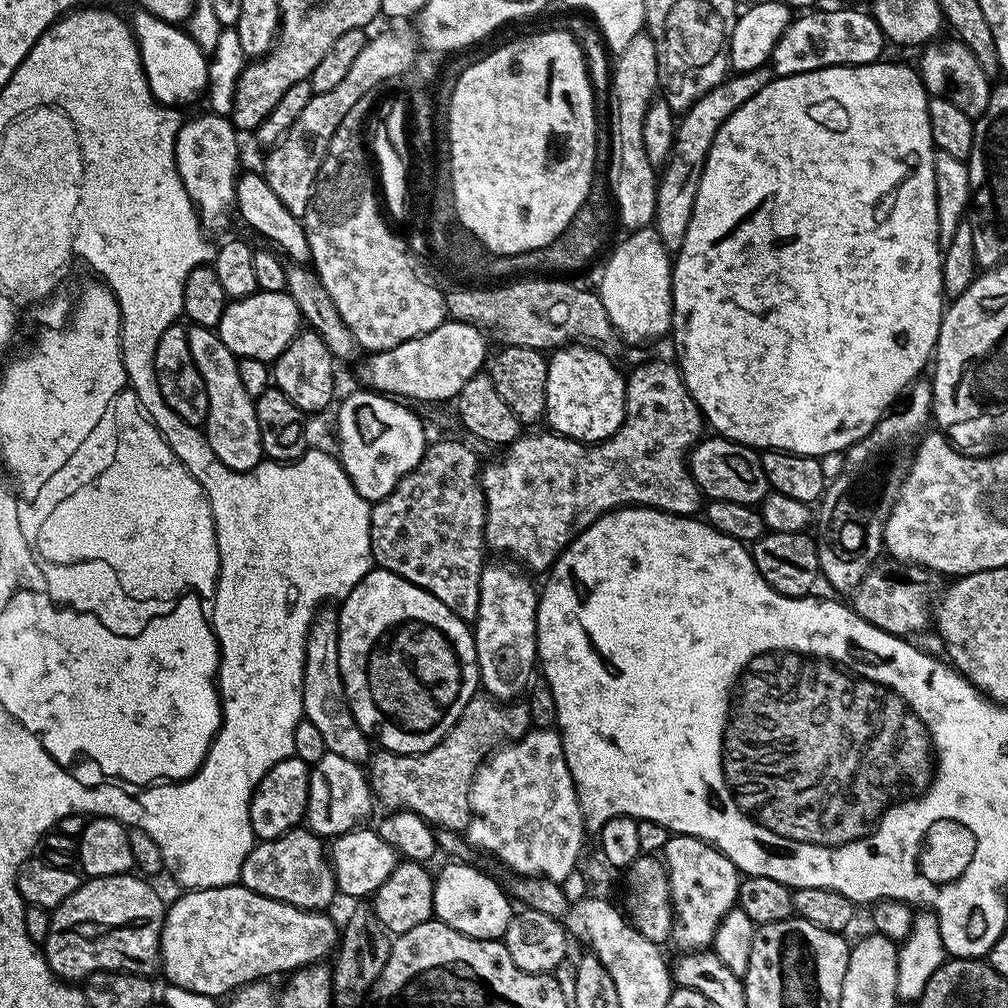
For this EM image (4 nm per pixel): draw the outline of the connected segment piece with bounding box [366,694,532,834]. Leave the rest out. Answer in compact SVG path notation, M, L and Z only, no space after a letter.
M478 694L470 698L470 702L466 702L466 710L462 710L458 722L430 750L418 754L377 751L367 765L366 775L371 783L375 799L379 803L381 800L386 806L385 809L413 812L437 829L460 834L467 829L472 817L470 810L472 780L476 777L476 771L480 769L480 765L492 755L495 749L513 740L521 740L531 728L532 719L527 703L501 702L487 694Z

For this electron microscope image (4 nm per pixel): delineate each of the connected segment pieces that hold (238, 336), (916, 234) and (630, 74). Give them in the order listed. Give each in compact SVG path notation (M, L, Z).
M257 290L252 296L232 300L222 314L218 329L222 342L238 358L258 359L275 362L282 350L290 346L293 338L302 331L302 317L294 298L285 290L282 292L262 292Z
M858 64L855 66L841 66L839 68L819 68L813 72L803 72L793 76L776 76L754 98L750 98L718 130L714 142L710 146L710 154L706 158L706 166L702 170L702 178L698 182L698 194L694 198L694 214L690 218L690 226L686 226L686 238L682 238L682 246L675 253L672 266L673 290L673 318L670 331L671 338L676 339L676 348L680 351L678 367L684 375L684 384L694 402L700 408L705 421L710 425L713 433L725 436L727 440L737 440L740 444L747 444L749 448L757 450L771 450L780 448L783 452L797 452L817 458L831 452L844 452L857 444L874 426L885 412L895 405L896 399L904 393L905 388L921 375L920 372L929 367L936 351L936 339L940 333L940 323L946 311L946 297L942 286L942 249L938 242L938 202L936 201L936 187L934 186L934 158L936 145L930 134L930 114L928 102L930 93L920 78L915 67L907 68L904 64Z
M640 31L615 57L610 72L612 96L612 196L614 212L628 230L647 228L656 218L657 169L646 158L646 142L642 142L642 122L646 110L657 99L660 88L658 54L647 31Z

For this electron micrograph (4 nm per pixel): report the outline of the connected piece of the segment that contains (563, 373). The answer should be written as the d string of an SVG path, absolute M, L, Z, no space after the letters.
M573 342L561 346L551 353L546 374L546 424L551 431L568 436L571 440L582 440L585 444L599 444L601 440L610 440L620 429L624 420L625 377L612 365L607 351L584 342Z

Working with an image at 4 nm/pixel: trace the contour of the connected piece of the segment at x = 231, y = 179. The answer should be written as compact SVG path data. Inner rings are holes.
M205 112L181 125L175 142L176 169L190 194L192 203L201 218L201 225L207 230L218 230L228 222L228 212L236 201L238 168L238 132L235 125L221 114Z

